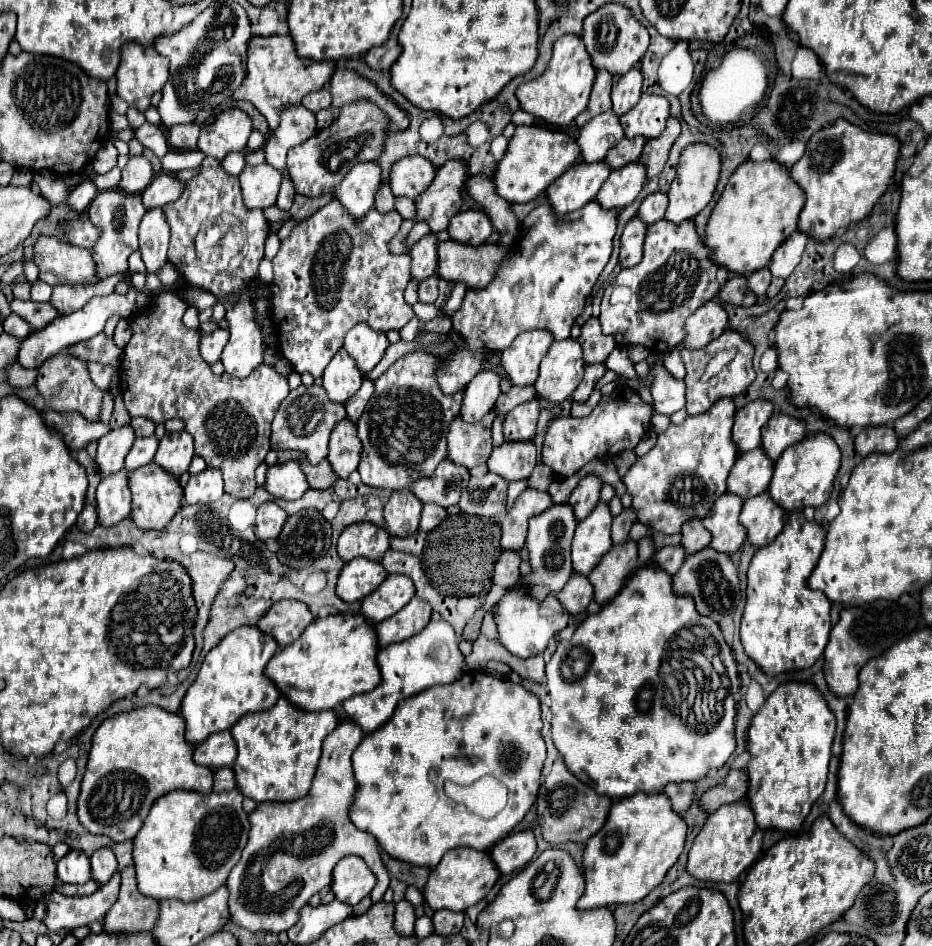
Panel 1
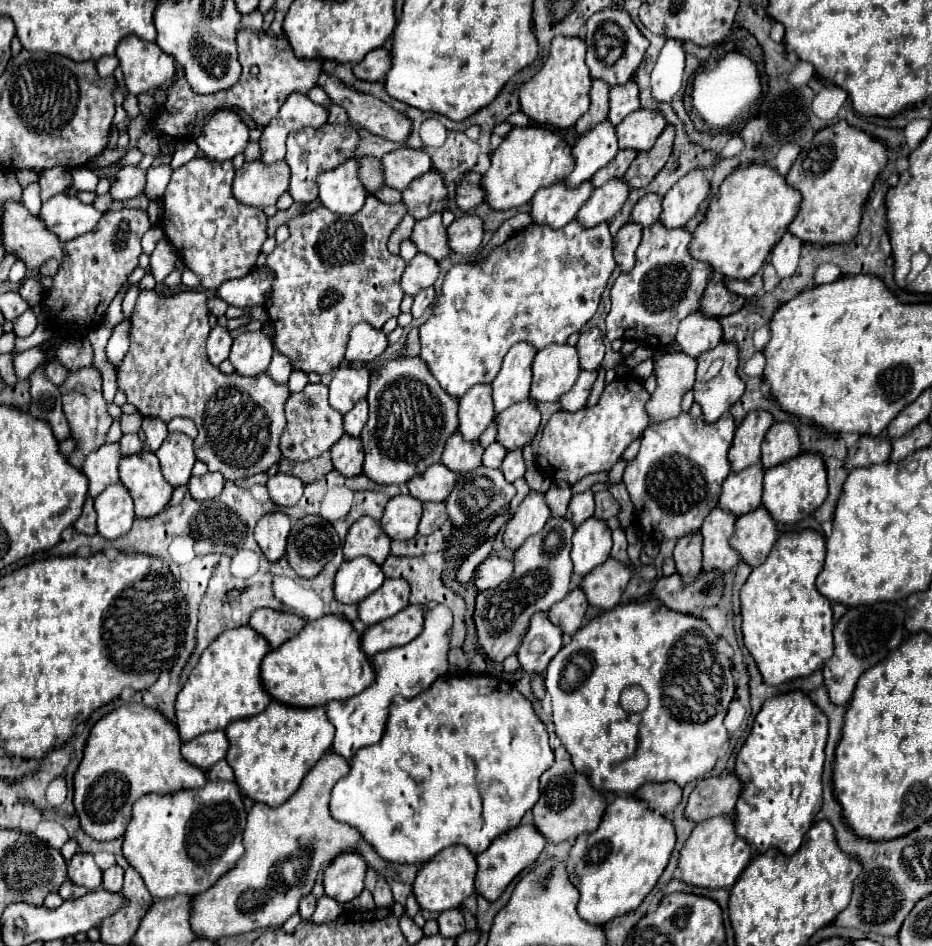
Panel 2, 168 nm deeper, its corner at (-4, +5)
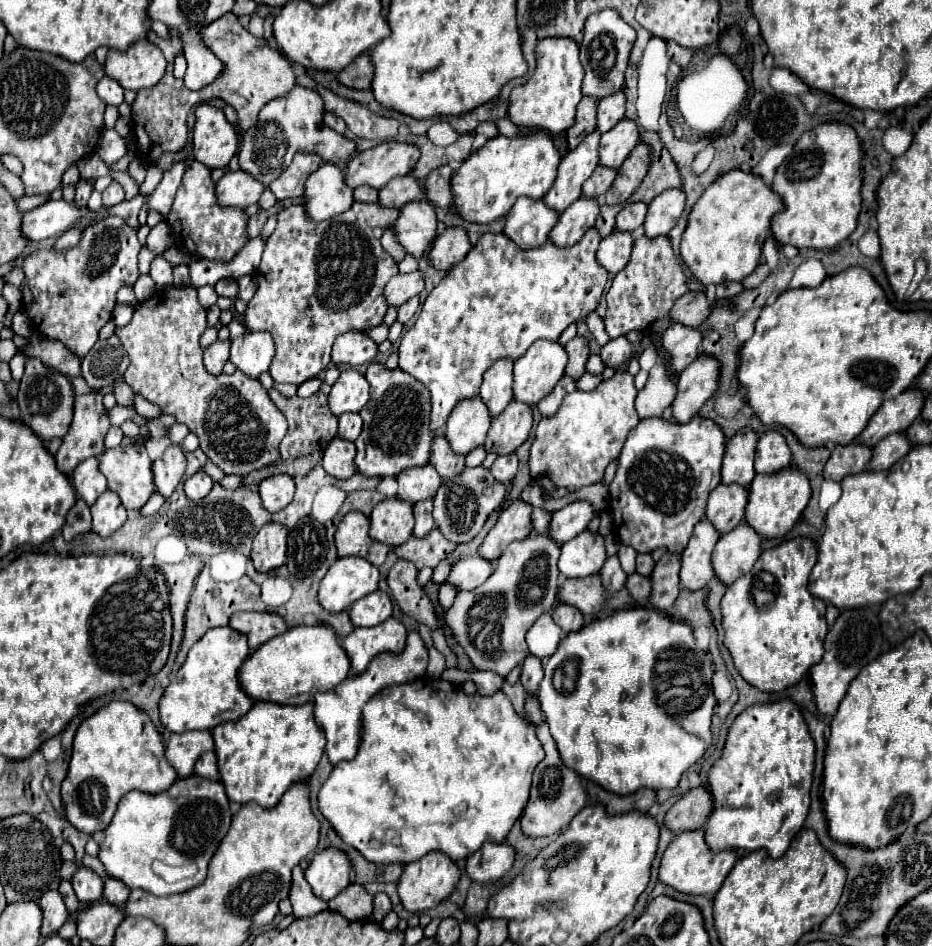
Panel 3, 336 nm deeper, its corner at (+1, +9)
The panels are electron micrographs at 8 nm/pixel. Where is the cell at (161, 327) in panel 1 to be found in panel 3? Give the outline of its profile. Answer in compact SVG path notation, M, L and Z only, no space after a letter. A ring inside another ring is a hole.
M191 285L161 289L149 299L137 303L131 323L115 329L115 335L121 339L129 355L129 367L123 379L135 393L141 393L147 401L161 407L163 415L173 415L179 423L185 423L189 431L197 435L199 449L221 471L227 475L247 475L279 459L279 443L287 433L287 419L277 411L259 379L247 377L241 371L235 371L233 375L209 375L205 371L203 349L199 343L205 329L207 309L199 303L197 289Z

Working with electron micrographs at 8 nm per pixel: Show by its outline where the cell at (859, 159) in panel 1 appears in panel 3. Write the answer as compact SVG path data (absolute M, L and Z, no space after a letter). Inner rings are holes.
M821 123L813 131L805 131L801 139L795 143L793 153L775 173L771 189L781 195L785 209L777 213L771 221L771 231L775 239L781 245L795 245L797 249L813 247L813 249L833 249L841 241L845 241L857 227L857 217L861 211L861 161L863 161L863 149L859 143L859 137L853 127L847 123Z

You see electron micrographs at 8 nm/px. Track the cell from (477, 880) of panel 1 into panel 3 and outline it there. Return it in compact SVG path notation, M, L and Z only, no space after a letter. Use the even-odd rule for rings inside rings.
M429 851L421 859L405 865L403 875L401 875L399 883L397 883L397 893L399 893L401 903L403 903L403 907L407 911L423 913L427 909L437 907L443 899L447 899L457 889L459 879L461 879L461 871L459 871L459 867L455 865L453 859L449 859L441 851Z

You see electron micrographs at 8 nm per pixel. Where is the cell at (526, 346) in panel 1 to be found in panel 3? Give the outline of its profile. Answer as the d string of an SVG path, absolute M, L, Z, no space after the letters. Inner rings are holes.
M497 359L485 371L479 395L491 415L499 415L509 405L513 399L513 359Z

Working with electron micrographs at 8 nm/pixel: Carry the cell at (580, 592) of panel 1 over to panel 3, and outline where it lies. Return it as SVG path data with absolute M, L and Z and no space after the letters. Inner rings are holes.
M559 603L559 605L553 609L553 621L555 621L565 633L579 631L579 629L583 627L583 615L581 615L581 611L577 611L575 607L569 607L567 603Z

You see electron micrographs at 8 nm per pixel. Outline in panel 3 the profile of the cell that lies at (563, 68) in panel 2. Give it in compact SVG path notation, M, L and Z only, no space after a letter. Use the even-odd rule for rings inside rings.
M557 37L543 39L537 45L537 69L533 77L511 91L509 119L515 125L541 129L547 133L561 133L575 123L575 109L581 101L583 67L579 63L579 45L573 39Z

